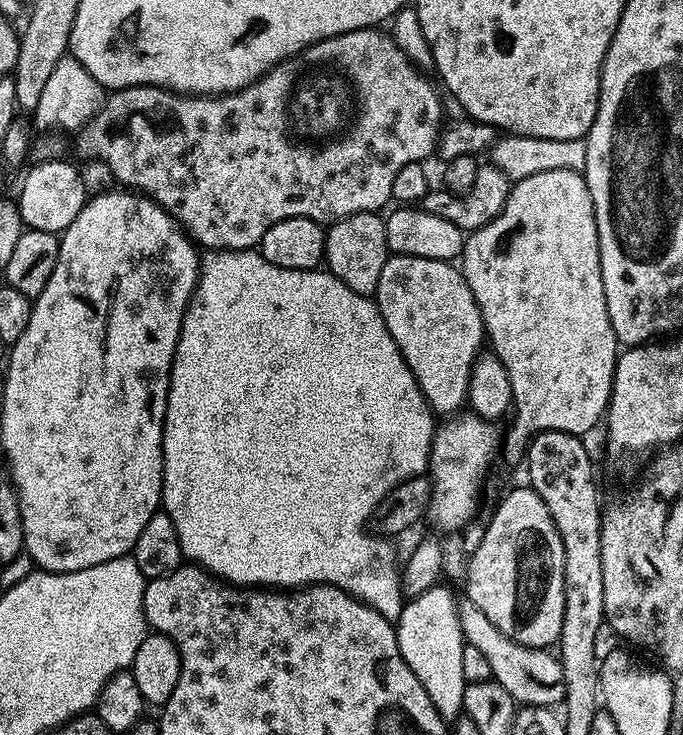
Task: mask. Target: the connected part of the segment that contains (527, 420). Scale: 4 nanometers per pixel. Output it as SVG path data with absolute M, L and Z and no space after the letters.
M546 170L542 174L530 174L530 178L522 178L511 185L508 202L486 226L477 232L467 233L462 253L462 271L464 280L472 291L472 300L478 306L480 317L484 320L487 343L492 343L491 351L506 366L506 374L510 374L512 387L512 403L514 412L524 420L524 428L537 428L539 432L547 432L544 424L552 424L553 432L568 432L571 436L583 437L608 411L608 402L612 399L612 379L616 373L618 341L610 314L606 310L606 294L602 282L602 266L600 265L600 239L596 229L594 202L590 198L590 190L583 175L574 170Z

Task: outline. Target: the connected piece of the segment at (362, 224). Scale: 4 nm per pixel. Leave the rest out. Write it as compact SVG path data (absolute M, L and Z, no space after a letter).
M359 212L353 216L347 216L341 220L335 221L327 229L324 237L324 259L327 271L336 276L350 290L358 294L371 297L378 286L378 278L382 278L382 266L386 266L389 258L388 243L386 242L386 226L384 225L385 217L375 212Z

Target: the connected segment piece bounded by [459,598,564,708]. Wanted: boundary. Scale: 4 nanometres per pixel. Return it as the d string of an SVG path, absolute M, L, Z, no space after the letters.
M463 599L459 603L461 630L464 639L470 646L475 646L481 654L486 654L486 662L490 662L491 679L504 687L520 706L546 708L556 706L564 699L564 667L551 651L542 648L527 648L510 639L474 602Z

